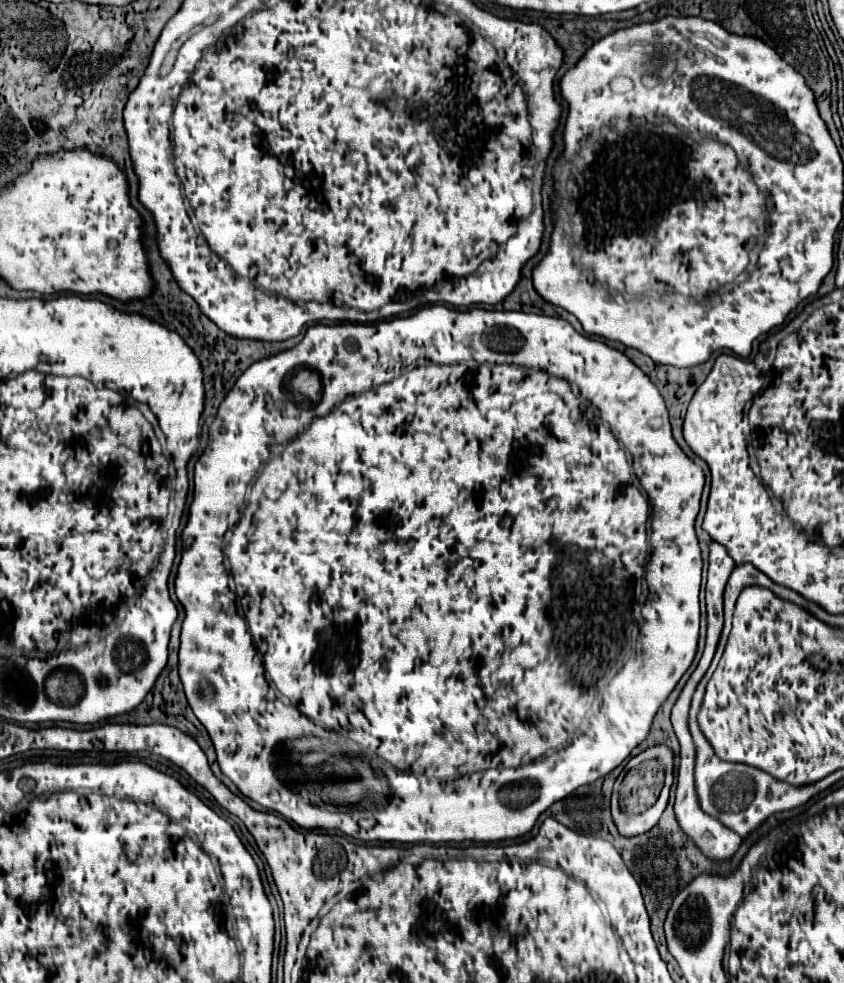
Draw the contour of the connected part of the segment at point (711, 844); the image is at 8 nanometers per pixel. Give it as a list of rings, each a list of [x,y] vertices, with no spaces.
[[[675,803],[675,815],[681,829],[711,859],[729,859],[737,851],[741,837],[721,825],[717,817],[705,813],[699,803]]]

